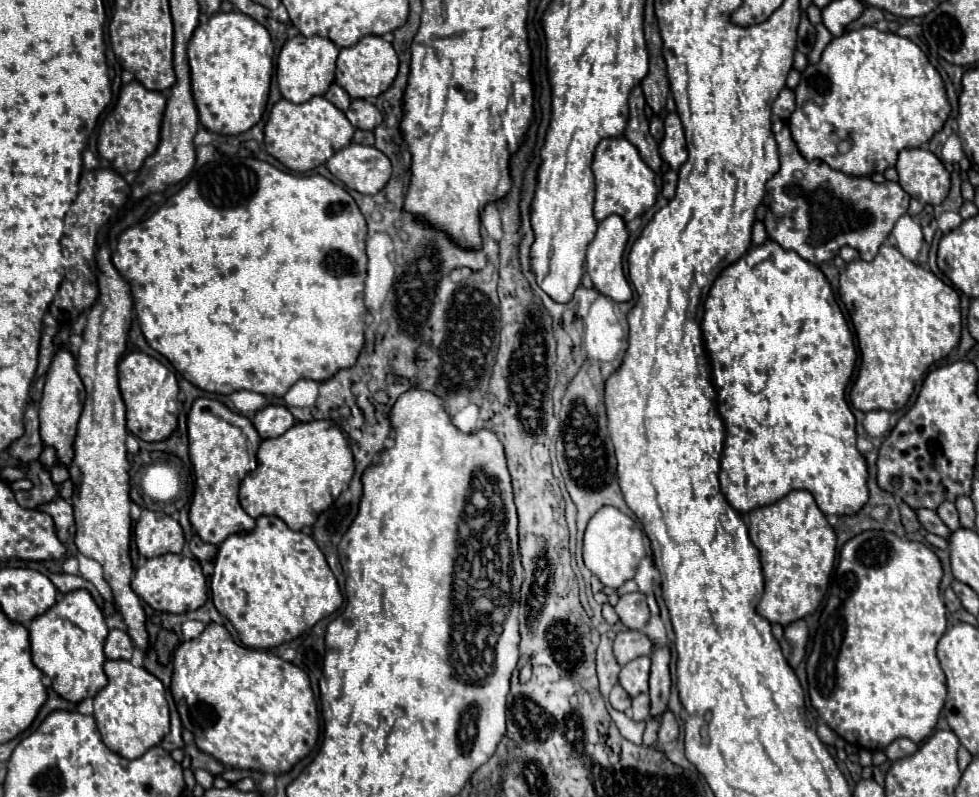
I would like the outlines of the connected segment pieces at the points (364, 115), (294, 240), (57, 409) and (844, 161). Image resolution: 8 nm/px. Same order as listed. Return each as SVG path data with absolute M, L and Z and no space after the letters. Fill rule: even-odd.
M353 99L351 107L347 109L345 115L347 115L347 119L351 121L353 127L357 127L357 129L369 129L369 131L375 129L377 125L381 125L381 121L383 121L383 117L377 111L377 107L371 105L365 99Z
M229 157L213 161L197 169L197 173L187 181L187 185L169 197L149 219L127 227L119 233L117 245L112 253L112 262L117 271L127 279L133 295L133 307L141 325L141 331L147 343L159 351L167 361L195 387L231 395L235 391L247 389L261 395L283 397L291 385L299 379L327 381L339 369L353 367L359 351L363 349L363 331L365 331L365 301L363 301L363 281L365 281L365 237L367 225L365 219L353 201L353 197L333 181L323 175L291 175L265 161L255 157Z
M59 347L47 371L47 381L45 381L41 411L39 411L41 439L45 445L51 445L57 449L57 459L65 465L69 465L73 459L73 439L77 433L77 421L79 421L83 403L85 403L85 387L81 383L81 377L75 365L77 365L75 355L69 349Z
M873 25L857 31L847 31L833 39L819 63L807 65L801 71L801 81L795 89L797 109L789 117L791 135L805 159L821 159L829 167L847 175L873 175L893 167L901 149L925 145L949 117L949 101L945 83L937 69L929 63L927 55L907 37L879 31ZM847 141L849 151L841 151L839 145Z

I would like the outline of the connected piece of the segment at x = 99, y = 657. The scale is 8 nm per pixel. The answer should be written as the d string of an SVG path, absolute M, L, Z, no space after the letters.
M75 589L63 593L51 609L29 623L33 663L51 679L53 691L63 699L79 703L87 697L95 697L95 693L107 685L107 677L103 673L103 643L107 633L109 627L103 611L89 591Z

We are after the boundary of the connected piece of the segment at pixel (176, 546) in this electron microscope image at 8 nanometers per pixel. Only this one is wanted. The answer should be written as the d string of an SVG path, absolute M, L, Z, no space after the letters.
M143 509L135 525L135 543L143 557L181 553L185 537L181 525L163 511Z

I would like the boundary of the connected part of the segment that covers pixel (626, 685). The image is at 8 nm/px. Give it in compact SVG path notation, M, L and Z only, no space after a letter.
M637 657L621 669L621 673L619 673L621 687L631 697L649 691L649 667L651 667L649 657Z

